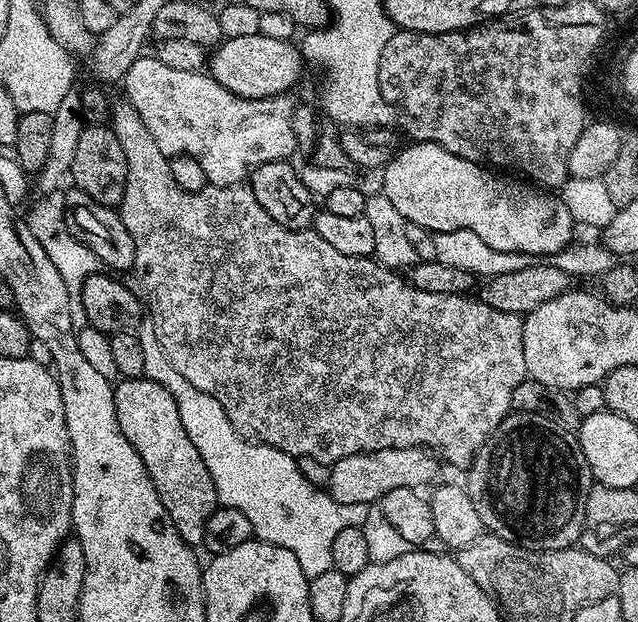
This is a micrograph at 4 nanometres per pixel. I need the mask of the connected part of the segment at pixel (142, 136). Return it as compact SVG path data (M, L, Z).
M128 101L120 102L114 102L111 107L111 126L119 145L123 145L123 155L127 157L127 181L119 214L123 225L127 225L127 233L131 233L131 241L135 241L133 271L141 278L140 290L147 304L148 318L155 325L159 345L175 373L183 373L195 389L203 389L203 393L215 396L219 405L223 405L233 428L244 439L266 443L294 457L311 457L331 465L343 457L364 451L427 447L451 466L468 468L481 446L510 414L513 405L511 393L515 385L527 378L523 361L522 316L491 309L491 305L469 295L427 293L427 289L414 287L404 274L384 267L372 257L351 257L347 253L339 253L339 249L327 245L327 241L323 241L315 230L287 229L279 225L279 221L275 221L263 205L259 205L252 186L240 183L229 187L210 185L199 193L179 189L179 185L175 185L175 177L171 177L170 156L164 155L159 145L155 145L155 137L151 137L147 125L143 125L143 117L135 113L132 105Z

